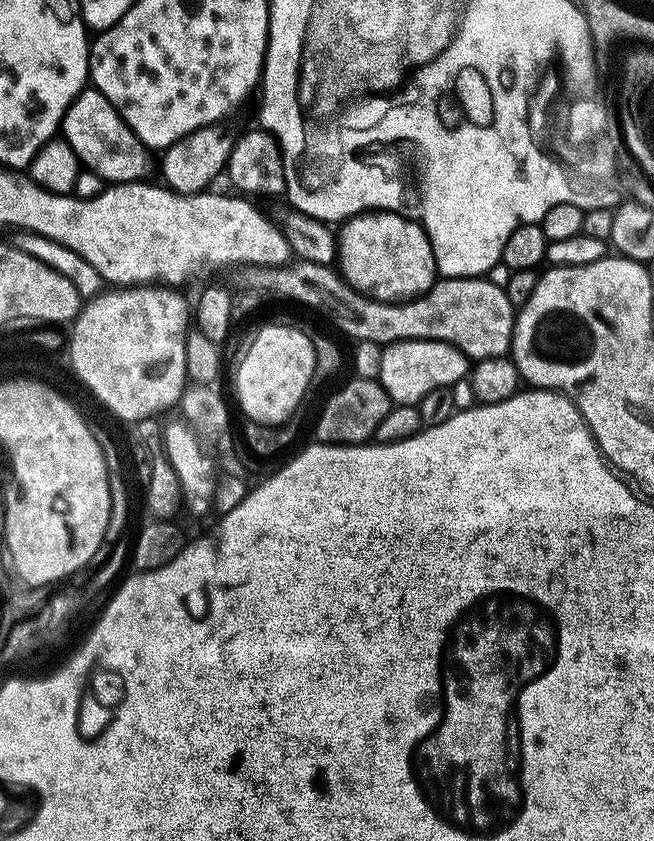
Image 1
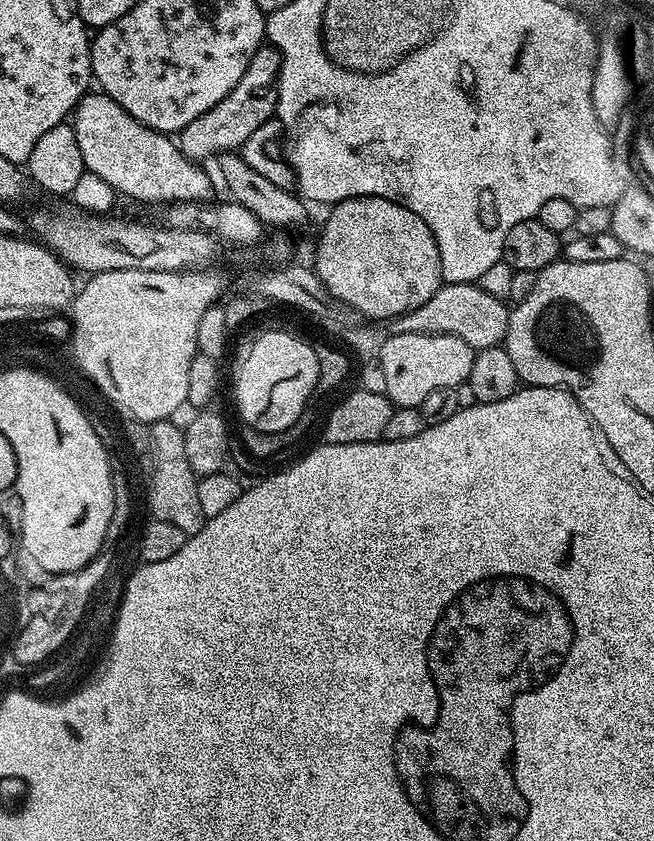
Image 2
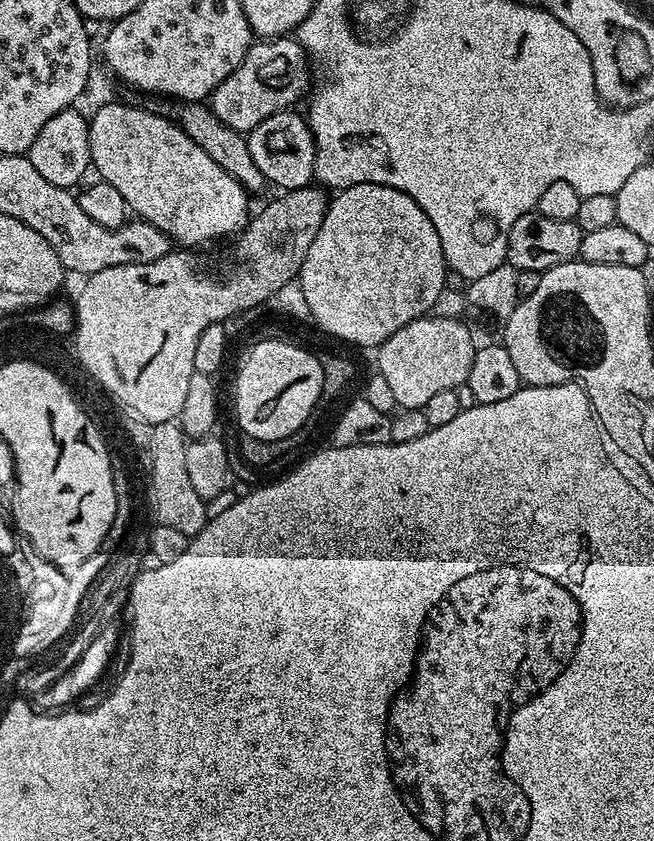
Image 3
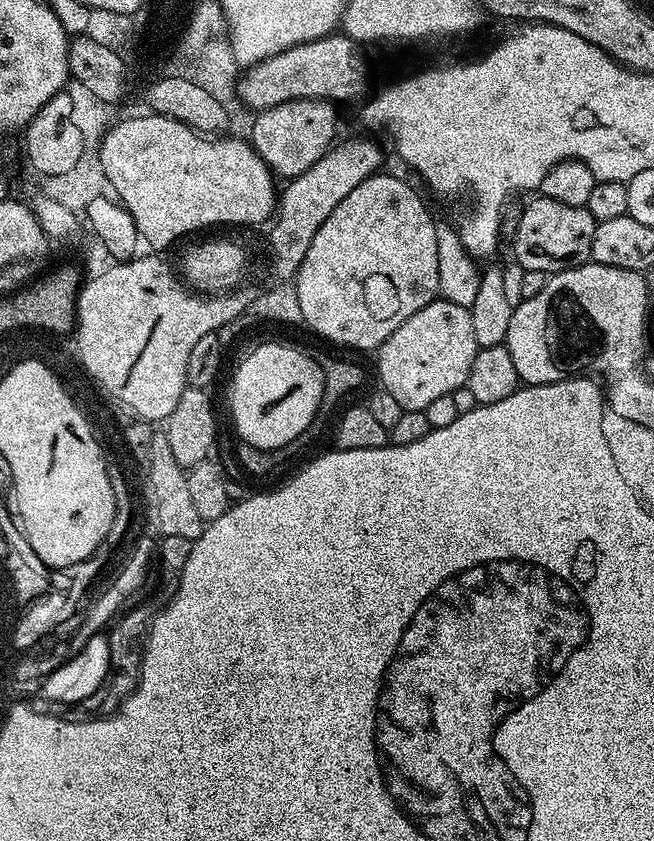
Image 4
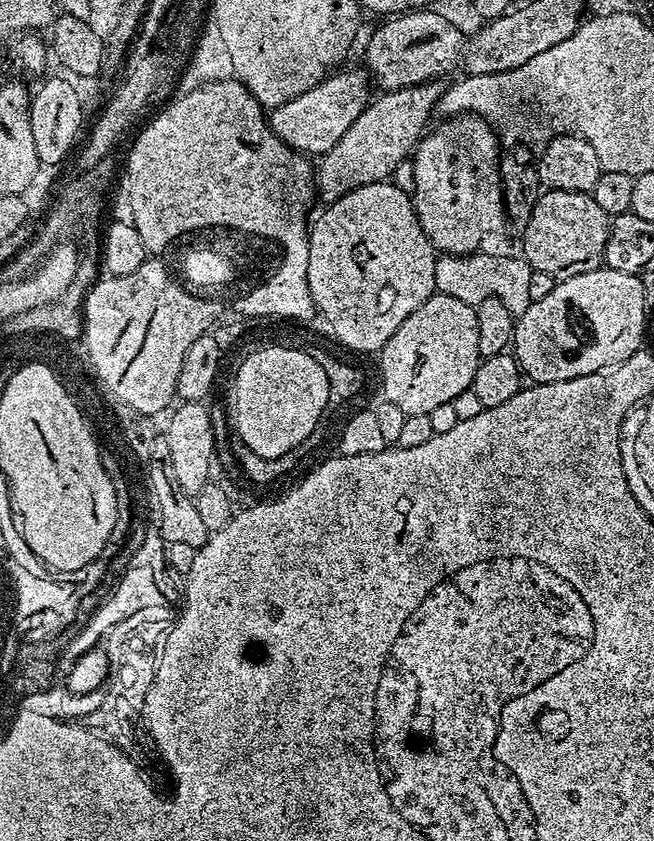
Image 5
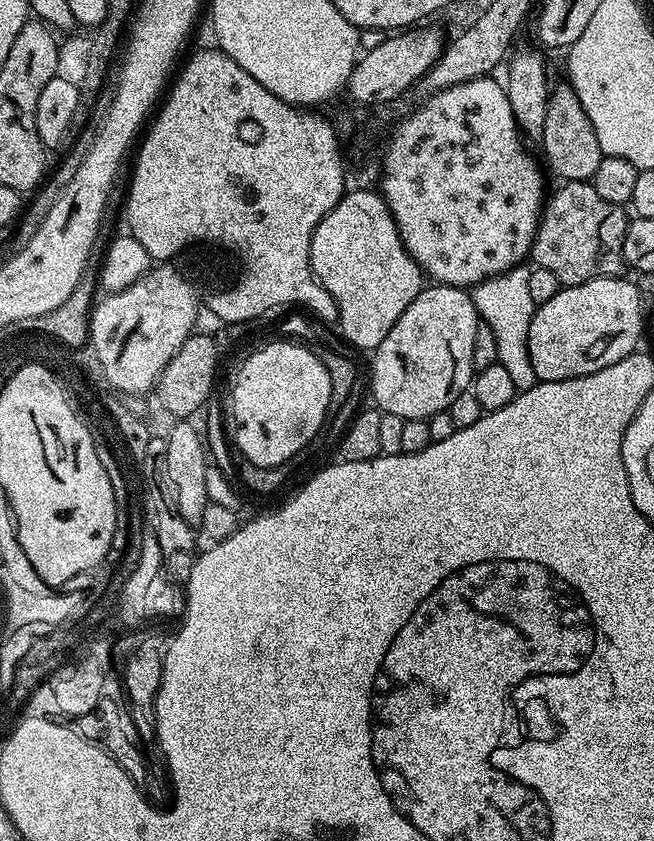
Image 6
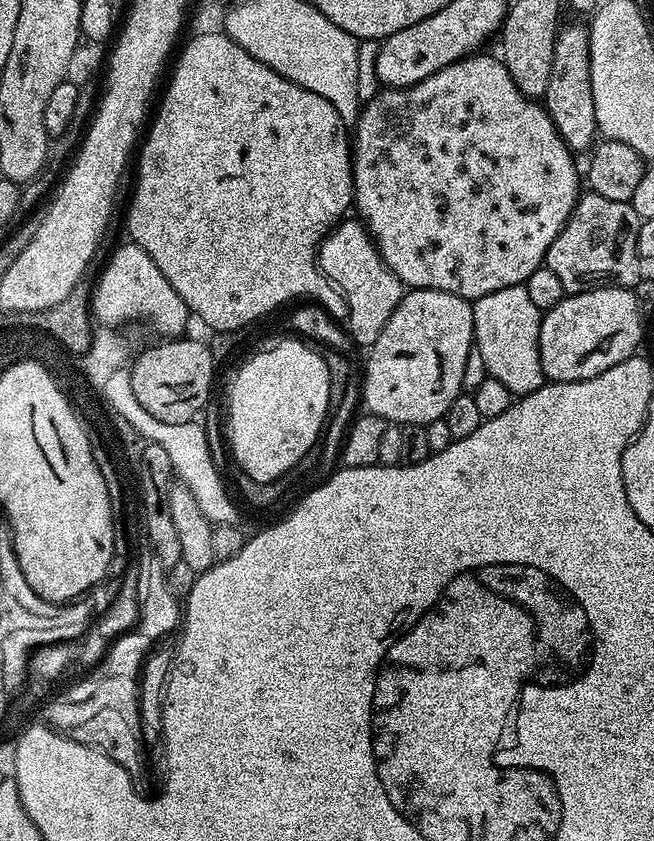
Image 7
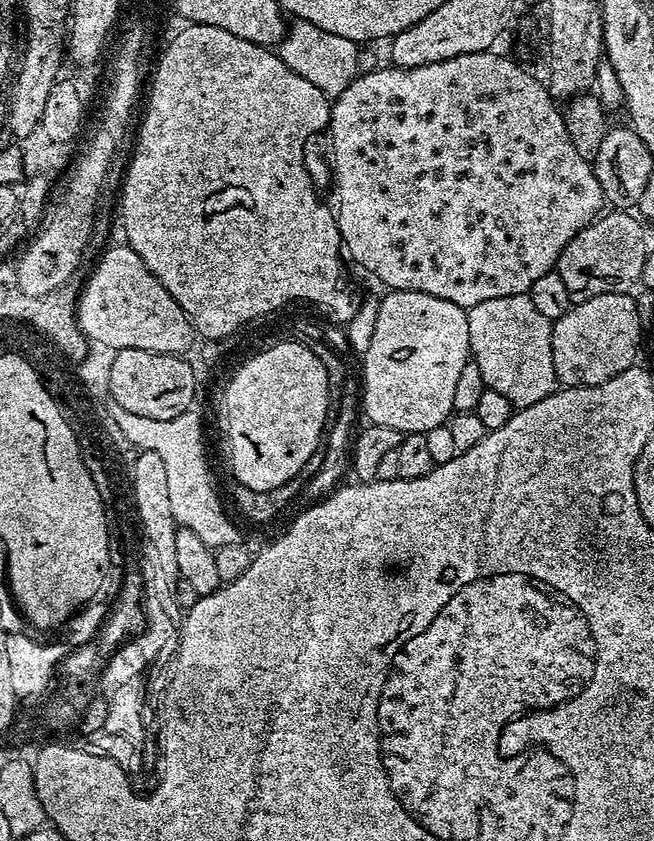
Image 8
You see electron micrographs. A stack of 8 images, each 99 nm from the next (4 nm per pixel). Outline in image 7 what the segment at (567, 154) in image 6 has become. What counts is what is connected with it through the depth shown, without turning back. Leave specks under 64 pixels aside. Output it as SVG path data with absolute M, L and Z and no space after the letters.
M565 23L556 33L553 65L542 103L554 122L556 133L563 138L572 153L580 154L584 151L587 153L593 147L598 129L594 114L594 94L590 82L590 38L585 25Z

